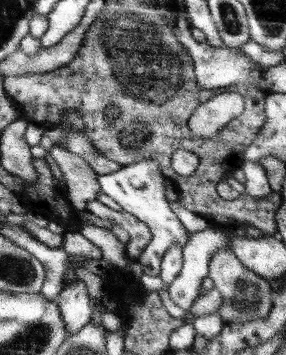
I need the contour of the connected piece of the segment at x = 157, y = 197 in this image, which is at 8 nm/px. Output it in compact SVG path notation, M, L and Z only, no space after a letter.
M153 158L122 166L121 169L109 174L97 175L97 183L105 195L109 195L121 207L138 217L149 226L152 240L138 258L141 262L143 273L149 277L160 275L160 263L164 253L171 245L183 247L189 239L190 233L185 229L181 220L169 208L166 198L165 177L159 171L159 164Z

